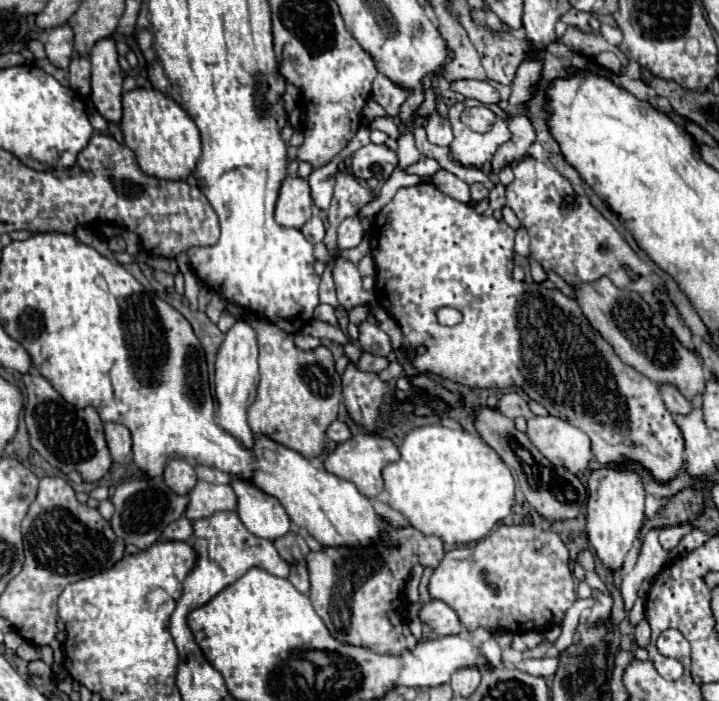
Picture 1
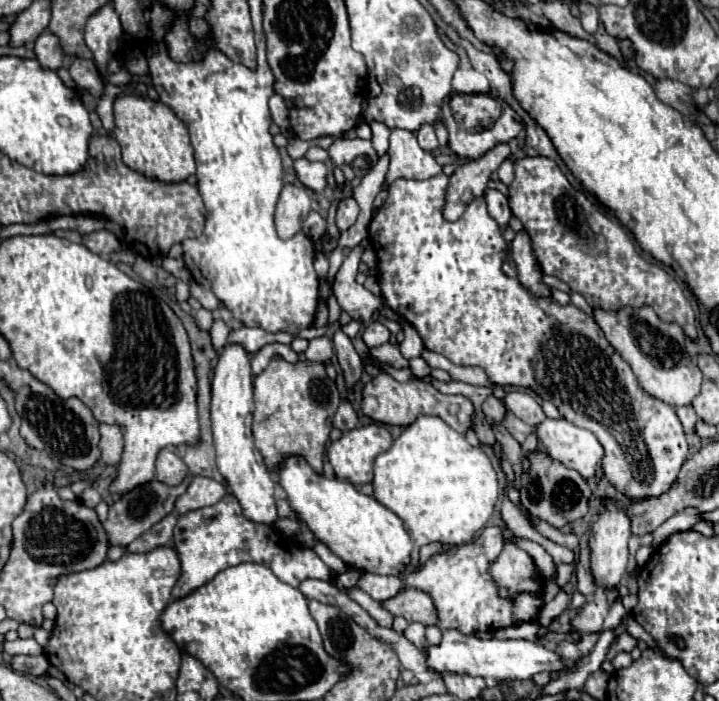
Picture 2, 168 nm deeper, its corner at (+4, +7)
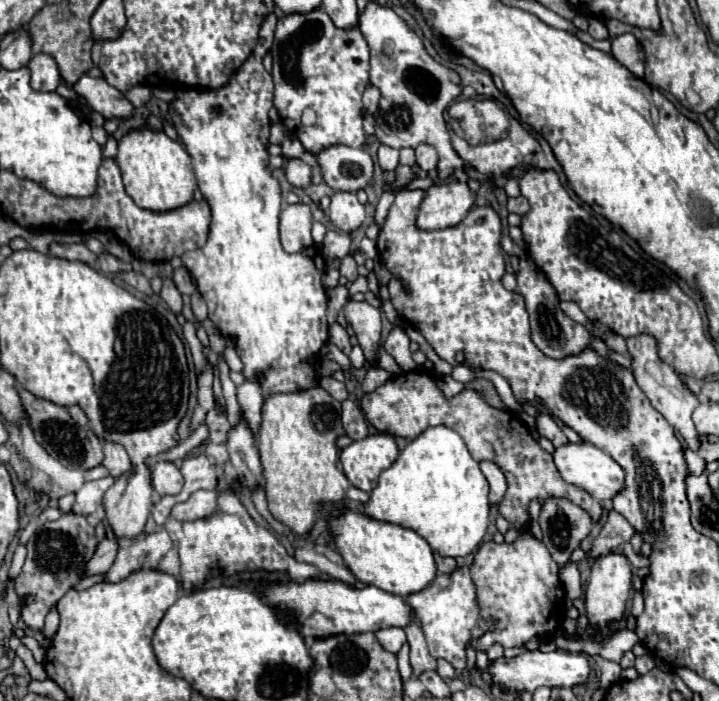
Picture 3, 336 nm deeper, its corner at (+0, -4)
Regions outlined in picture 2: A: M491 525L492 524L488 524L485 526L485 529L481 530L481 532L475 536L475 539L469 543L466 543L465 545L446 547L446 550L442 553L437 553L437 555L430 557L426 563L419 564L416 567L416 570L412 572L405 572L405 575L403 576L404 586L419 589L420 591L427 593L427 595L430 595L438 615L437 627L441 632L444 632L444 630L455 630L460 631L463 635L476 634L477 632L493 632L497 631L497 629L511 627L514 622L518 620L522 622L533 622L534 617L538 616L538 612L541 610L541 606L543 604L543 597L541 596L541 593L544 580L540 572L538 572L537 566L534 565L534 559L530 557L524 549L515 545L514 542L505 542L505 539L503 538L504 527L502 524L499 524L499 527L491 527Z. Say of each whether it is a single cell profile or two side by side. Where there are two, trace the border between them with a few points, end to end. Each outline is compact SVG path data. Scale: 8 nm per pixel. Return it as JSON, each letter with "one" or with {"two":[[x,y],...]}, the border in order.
{"A":{"two":[[504,541],[498,555],[487,568],[498,593],[510,600],[522,592],[540,594]]}}

